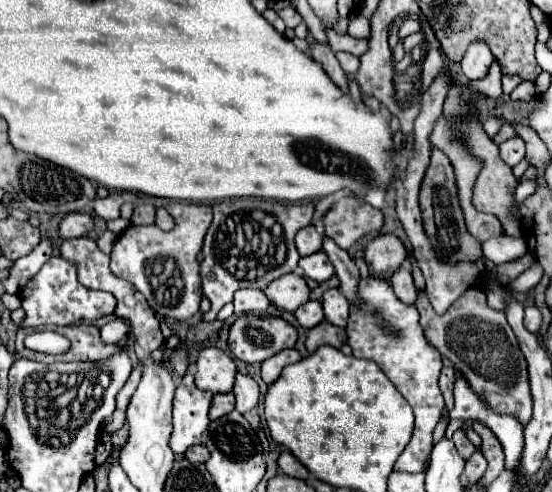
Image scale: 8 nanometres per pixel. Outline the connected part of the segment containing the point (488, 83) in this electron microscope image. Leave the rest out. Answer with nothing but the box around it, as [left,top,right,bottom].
[470,61,502,99]

